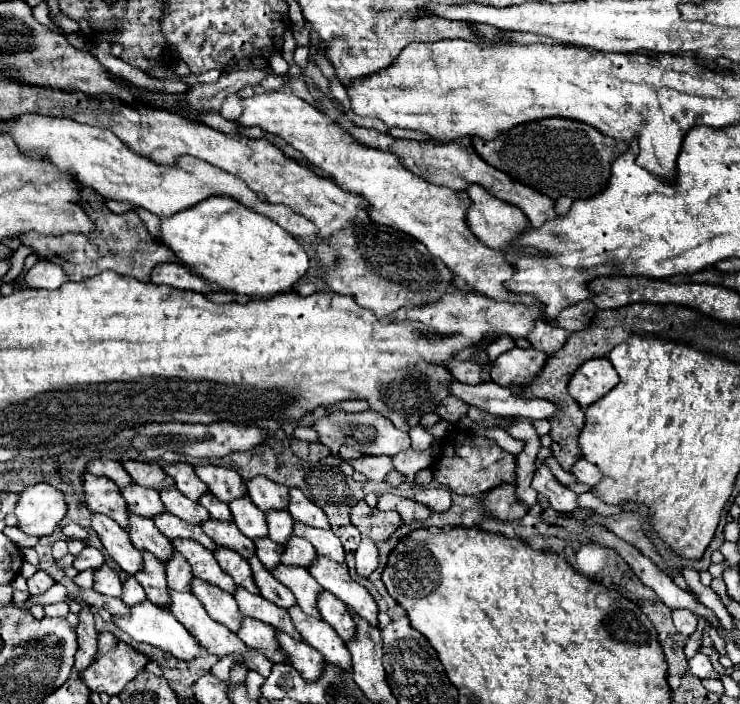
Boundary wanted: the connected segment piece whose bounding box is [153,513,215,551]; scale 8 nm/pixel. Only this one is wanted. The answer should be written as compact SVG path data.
M161 513L153 519L153 523L157 525L159 531L163 531L165 537L169 539L193 539L197 543L201 543L203 547L207 547L209 551L215 551L215 541L209 539L201 527L197 525L189 525L183 519L171 515L171 513Z

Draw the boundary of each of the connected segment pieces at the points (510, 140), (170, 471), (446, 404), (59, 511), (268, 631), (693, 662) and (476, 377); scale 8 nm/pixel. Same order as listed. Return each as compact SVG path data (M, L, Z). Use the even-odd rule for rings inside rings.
M541 119L517 125L493 141L473 137L473 147L489 165L551 199L559 199L563 195L571 199L589 199L607 187L611 163L625 153L629 145L605 137L595 127L587 127L579 121Z
M173 463L173 465L163 465L163 471L175 479L175 487L189 497L191 501L199 501L203 493L207 493L207 485L195 475L193 467L189 463Z
M449 395L449 399L445 399L445 401L435 409L435 413L437 413L441 419L445 419L445 421L455 423L467 409L469 409L467 403L463 403L463 401L459 401L457 397Z
M47 483L31 485L19 495L15 515L27 535L51 535L67 515L67 501L59 489Z
M245 617L237 635L247 647L257 649L259 653L263 653L273 663L285 663L287 661L285 655L281 653L281 647L277 643L277 639L275 639L275 629L273 627L261 623L257 619Z
M697 653L693 659L689 659L689 671L691 671L691 675L697 675L697 677L719 677L719 673L711 667L709 657L701 655L701 653Z
M451 359L451 363L447 363L447 367L451 367L451 375L455 375L455 379L461 381L461 383L467 383L467 385L481 383L481 375L479 373L481 373L483 365Z

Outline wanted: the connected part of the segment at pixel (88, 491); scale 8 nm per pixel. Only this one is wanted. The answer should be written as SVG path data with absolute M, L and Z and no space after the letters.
M85 473L83 487L85 487L85 499L87 499L89 511L109 515L123 529L127 529L127 513L129 513L127 503L123 503L123 495L119 487L111 483L111 479Z

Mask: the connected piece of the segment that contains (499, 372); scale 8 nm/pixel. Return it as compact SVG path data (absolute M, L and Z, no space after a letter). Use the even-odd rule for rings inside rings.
M513 347L511 351L501 353L491 365L491 381L503 387L519 389L541 371L545 361L547 355L535 347L531 349Z

